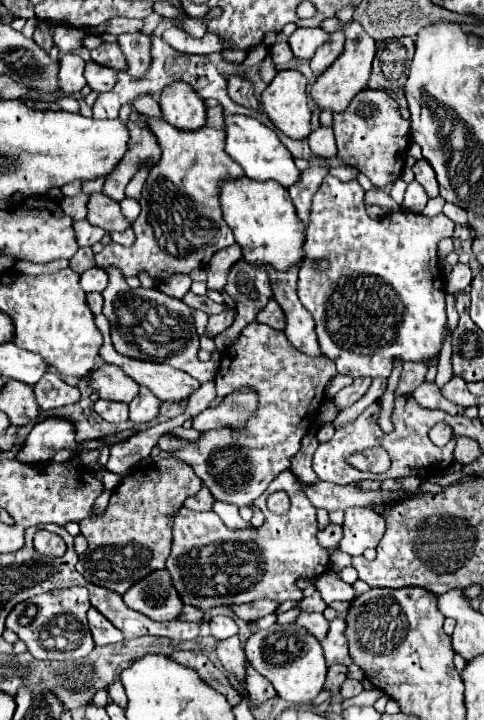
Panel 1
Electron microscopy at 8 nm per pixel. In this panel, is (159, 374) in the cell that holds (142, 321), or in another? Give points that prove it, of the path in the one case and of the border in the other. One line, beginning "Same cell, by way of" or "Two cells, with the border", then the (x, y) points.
Two cells, with the border (102, 313), (109, 321), (110, 339), (118, 353), (130, 359), (159, 364), (167, 363), (170, 367), (191, 375), (201, 384)

